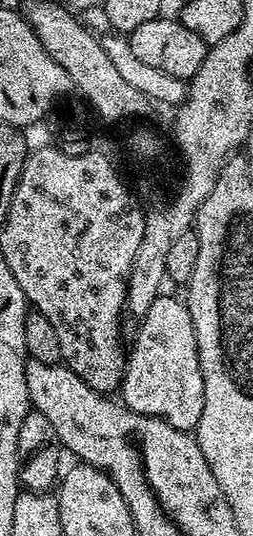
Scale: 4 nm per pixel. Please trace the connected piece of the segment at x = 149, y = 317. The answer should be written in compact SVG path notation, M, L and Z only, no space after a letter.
M162 293L152 301L151 308L137 325L138 336L134 339L134 348L129 348L128 362L120 384L121 402L142 415L157 415L164 418L174 427L197 428L200 413L204 409L204 377L198 360L198 342L192 317L185 302L181 298L173 299L167 293Z

